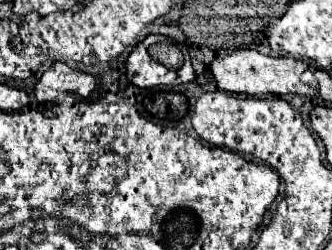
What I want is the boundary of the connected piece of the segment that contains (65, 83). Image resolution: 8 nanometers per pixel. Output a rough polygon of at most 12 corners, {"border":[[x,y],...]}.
{"border":[[55,62],[37,82],[39,102],[63,92],[87,98],[95,76]]}

